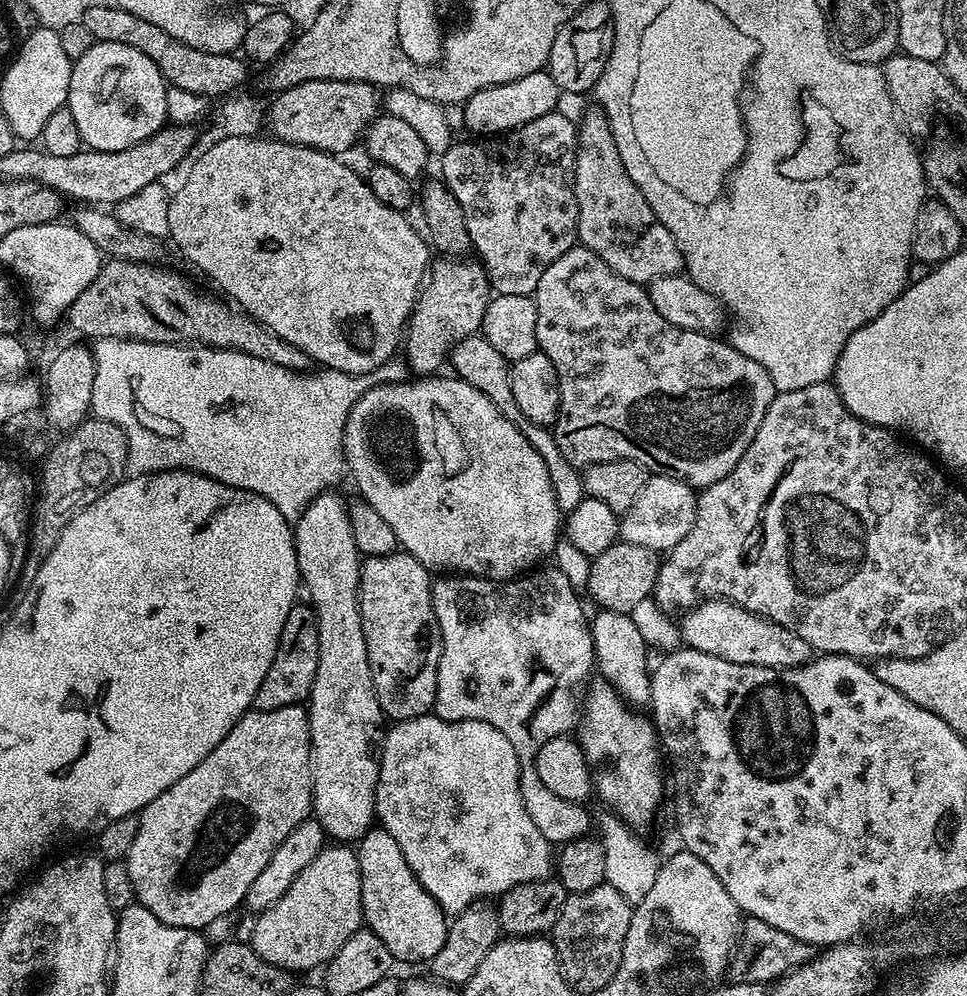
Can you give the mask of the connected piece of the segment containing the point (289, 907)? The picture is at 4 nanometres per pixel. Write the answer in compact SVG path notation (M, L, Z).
M348 846L321 847L320 853L294 878L290 890L255 917L250 943L258 955L289 974L327 965L346 946L346 938L362 927L360 857Z

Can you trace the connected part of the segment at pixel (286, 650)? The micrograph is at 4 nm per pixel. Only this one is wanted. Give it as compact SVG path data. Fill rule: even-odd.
M297 602L286 617L286 626L282 626L282 638L278 638L278 650L258 694L254 694L252 708L257 712L273 712L282 706L304 704L307 701L314 674L318 674L318 622L315 607ZM308 607L308 608L307 608Z

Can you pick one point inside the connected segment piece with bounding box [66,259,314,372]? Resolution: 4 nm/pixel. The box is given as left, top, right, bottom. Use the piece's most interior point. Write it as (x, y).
(128, 300)

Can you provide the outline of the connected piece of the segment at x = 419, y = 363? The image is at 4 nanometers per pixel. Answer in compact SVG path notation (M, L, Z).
M440 258L437 261L429 267L426 283L416 297L416 306L412 309L402 344L409 369L420 378L439 373L443 364L445 367L452 347L462 342L462 338L480 332L486 306L494 295L479 259Z

